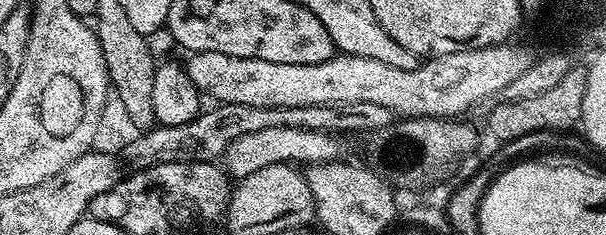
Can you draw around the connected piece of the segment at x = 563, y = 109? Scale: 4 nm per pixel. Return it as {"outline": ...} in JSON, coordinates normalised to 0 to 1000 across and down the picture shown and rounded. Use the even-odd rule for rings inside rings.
{"outline":[[[947,285],[916,370],[893,404],[855,430],[822,426],[822,447],[807,481],[807,566],[820,609],[832,609],[876,562],[944,553],[959,511],[962,404],[969,404],[969,306],[964,289]]]}

